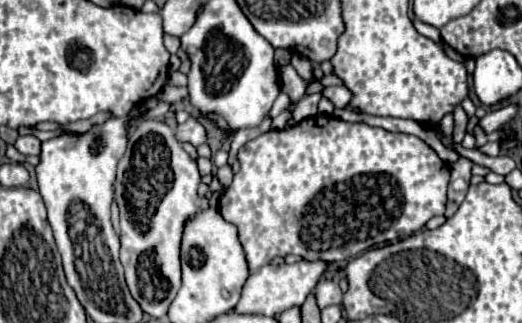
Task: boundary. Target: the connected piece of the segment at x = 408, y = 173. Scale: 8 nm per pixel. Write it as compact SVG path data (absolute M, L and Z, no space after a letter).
M316 114L312 118L302 120L300 124L292 126L292 128L270 130L270 132L246 142L240 148L238 158L240 158L240 170L234 174L232 186L226 190L226 194L220 198L218 204L220 204L222 218L226 222L232 222L238 228L238 238L240 238L240 244L246 252L250 272L256 272L258 268L266 266L272 258L286 256L286 254L296 254L296 256L302 256L304 260L326 260L326 262L350 260L350 258L366 252L372 246L388 242L388 238L404 238L404 236L410 236L414 232L420 232L432 216L444 214L444 210L446 210L446 188L448 188L450 170L436 156L436 152L428 144L424 144L418 136L400 134L400 132L386 132L384 128L374 128L368 124L350 124L344 120L336 120L332 116Z

